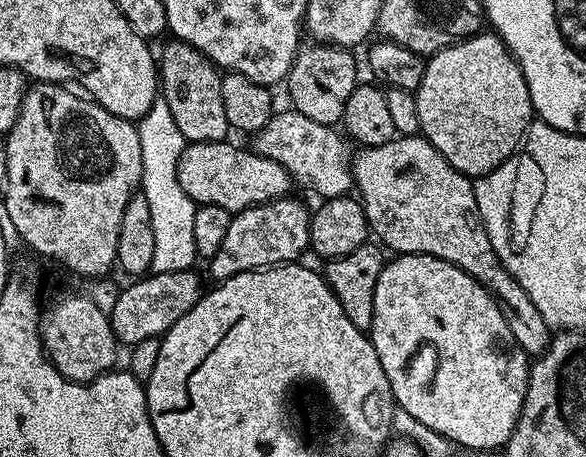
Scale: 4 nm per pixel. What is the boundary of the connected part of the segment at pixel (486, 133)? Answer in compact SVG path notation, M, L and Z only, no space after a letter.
M481 32L471 38L439 50L425 61L422 84L415 90L420 134L449 161L458 172L467 176L489 174L498 164L516 153L528 125L534 121L530 88L526 76L506 44L494 32Z

